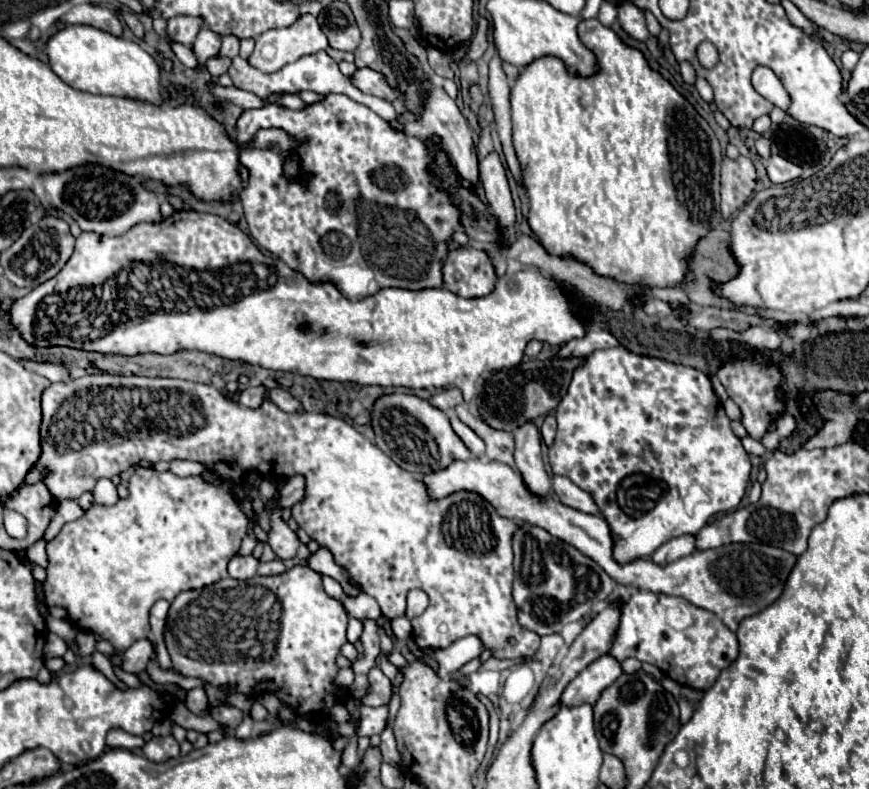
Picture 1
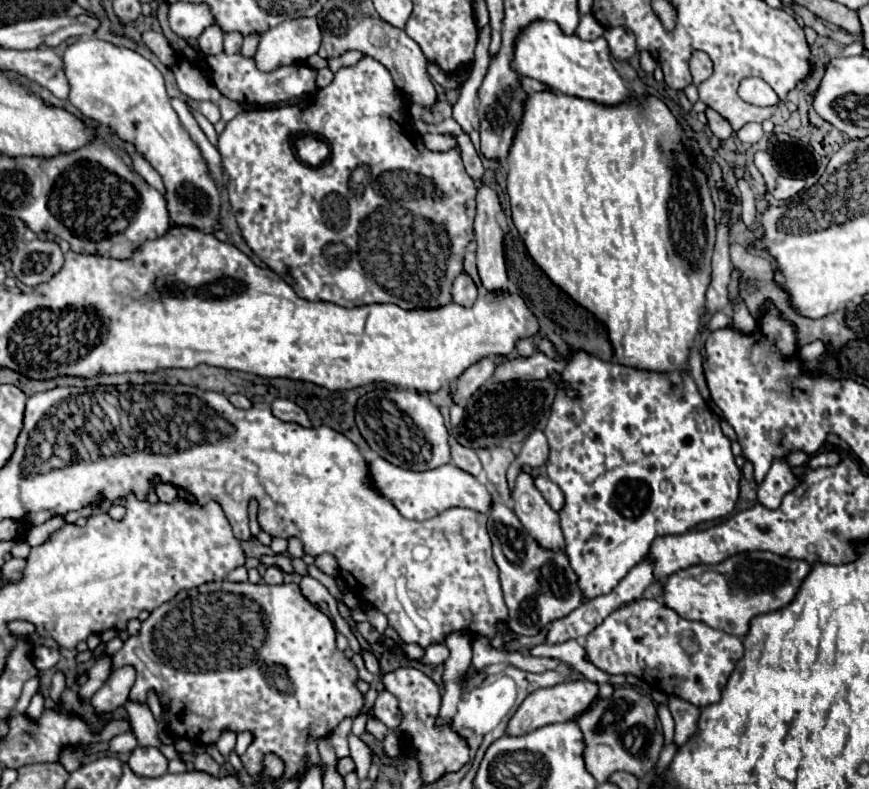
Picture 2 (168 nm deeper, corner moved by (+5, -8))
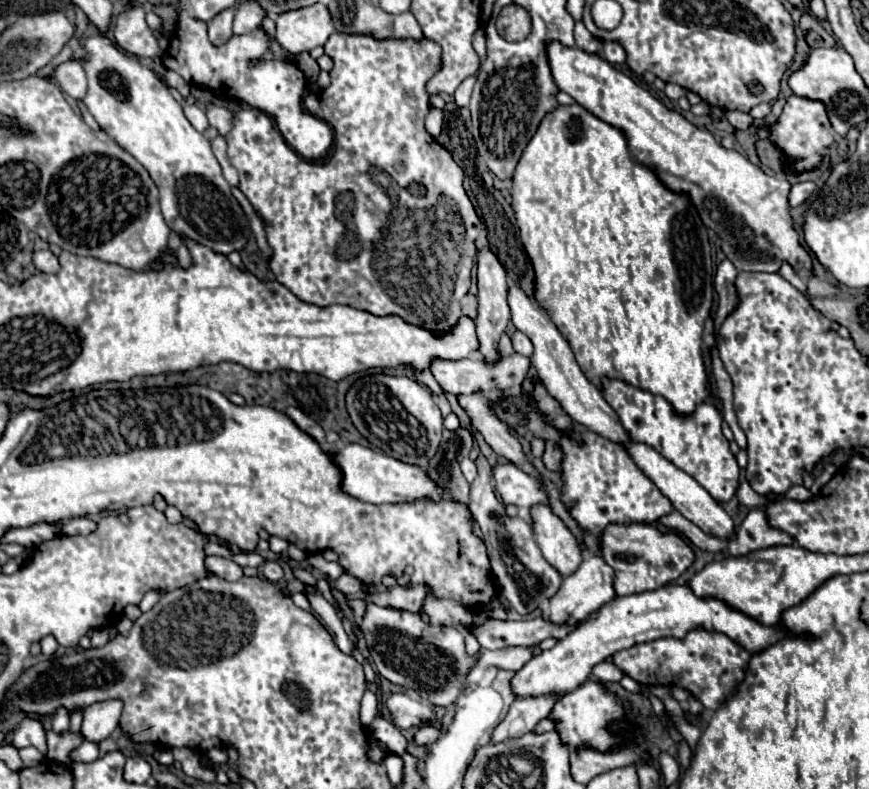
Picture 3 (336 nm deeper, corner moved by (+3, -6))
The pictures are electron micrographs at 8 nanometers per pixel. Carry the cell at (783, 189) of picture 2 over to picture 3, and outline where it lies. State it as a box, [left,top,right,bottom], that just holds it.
[790,181,816,207]

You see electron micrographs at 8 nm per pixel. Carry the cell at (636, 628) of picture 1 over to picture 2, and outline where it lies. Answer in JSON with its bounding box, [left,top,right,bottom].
[586,599,744,707]

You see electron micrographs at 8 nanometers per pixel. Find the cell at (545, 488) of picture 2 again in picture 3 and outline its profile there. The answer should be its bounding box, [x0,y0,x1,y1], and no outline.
[492,463,546,509]

